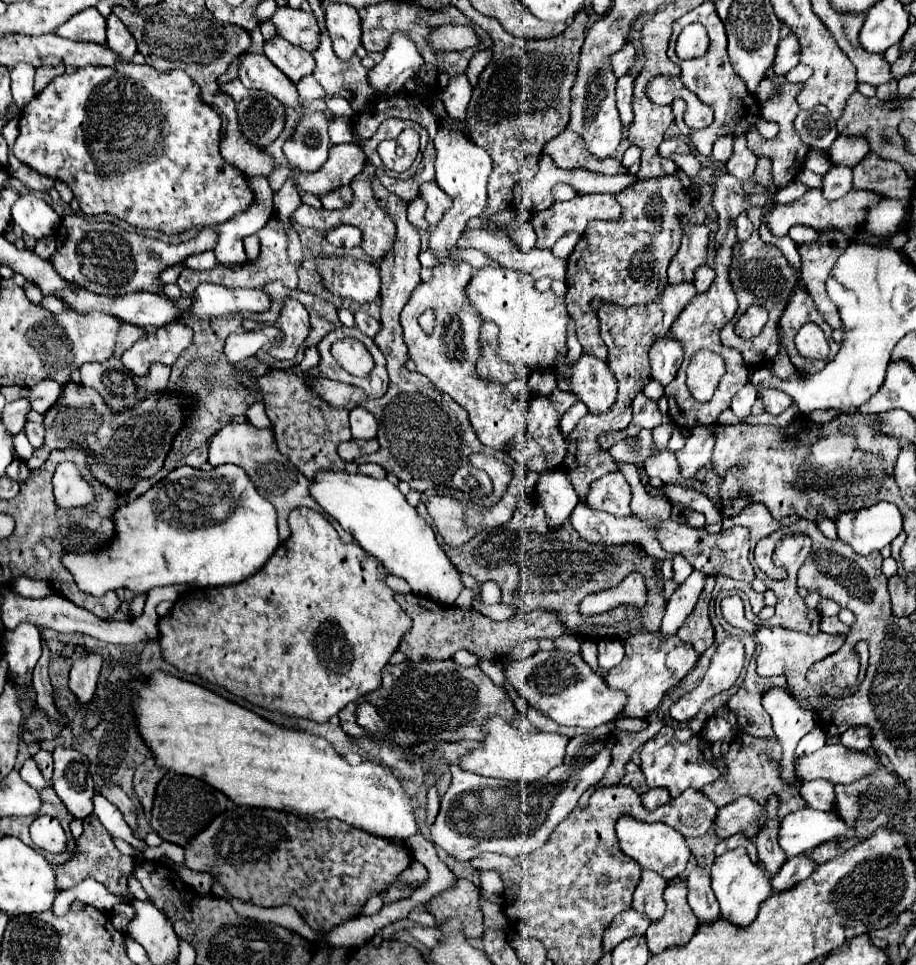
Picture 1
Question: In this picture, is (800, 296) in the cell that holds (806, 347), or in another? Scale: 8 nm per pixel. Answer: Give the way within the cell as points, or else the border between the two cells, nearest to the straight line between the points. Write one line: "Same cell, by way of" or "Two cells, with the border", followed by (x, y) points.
Two cells, with the border (797, 333), (801, 329), (801, 327), (811, 322), (818, 324), (822, 328), (822, 331), (824, 331), (825, 333)

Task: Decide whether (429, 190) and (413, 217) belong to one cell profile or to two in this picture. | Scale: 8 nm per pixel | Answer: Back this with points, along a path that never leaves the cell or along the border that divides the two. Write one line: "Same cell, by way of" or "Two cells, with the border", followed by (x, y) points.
Two cells, with the border (418, 194), (425, 199), (427, 205), (425, 212), (425, 220), (429, 223), (429, 226)

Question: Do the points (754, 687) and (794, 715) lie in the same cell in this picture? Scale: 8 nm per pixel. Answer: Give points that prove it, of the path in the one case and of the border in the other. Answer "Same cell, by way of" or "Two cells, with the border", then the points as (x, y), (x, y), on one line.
Two cells, with the border (774, 736), (771, 717), (764, 709), (761, 698), (772, 687), (782, 687), (790, 695)

